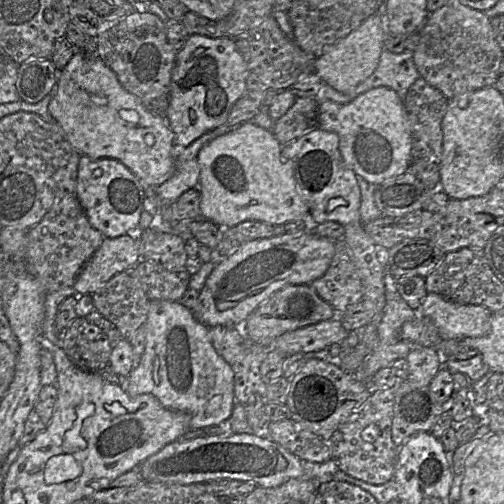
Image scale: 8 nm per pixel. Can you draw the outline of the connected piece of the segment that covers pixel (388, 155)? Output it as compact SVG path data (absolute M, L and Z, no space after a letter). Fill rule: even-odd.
M372 88L346 104L325 100L318 106L318 127L339 137L344 163L367 182L380 185L408 171L412 138L403 101L391 88Z

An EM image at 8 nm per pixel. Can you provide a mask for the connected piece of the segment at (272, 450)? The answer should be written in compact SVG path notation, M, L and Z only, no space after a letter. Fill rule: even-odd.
M251 433L178 439L149 456L137 468L145 482L182 485L232 479L250 481L263 488L276 488L291 478L306 476L299 457L273 440Z

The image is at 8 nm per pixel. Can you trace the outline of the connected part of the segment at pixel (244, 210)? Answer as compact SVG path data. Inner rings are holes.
M244 122L206 145L198 153L200 168L200 211L201 218L218 227L229 228L246 220L262 221L271 225L284 225L290 221L302 220L309 214L308 205L296 188L293 164L281 156L282 145L272 131L251 122Z

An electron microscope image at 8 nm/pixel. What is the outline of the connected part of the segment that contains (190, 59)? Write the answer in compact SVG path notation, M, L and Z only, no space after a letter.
M189 35L184 47L177 52L170 84L170 103L166 121L175 134L174 144L188 147L204 134L226 124L234 104L241 98L247 82L247 66L234 39Z

